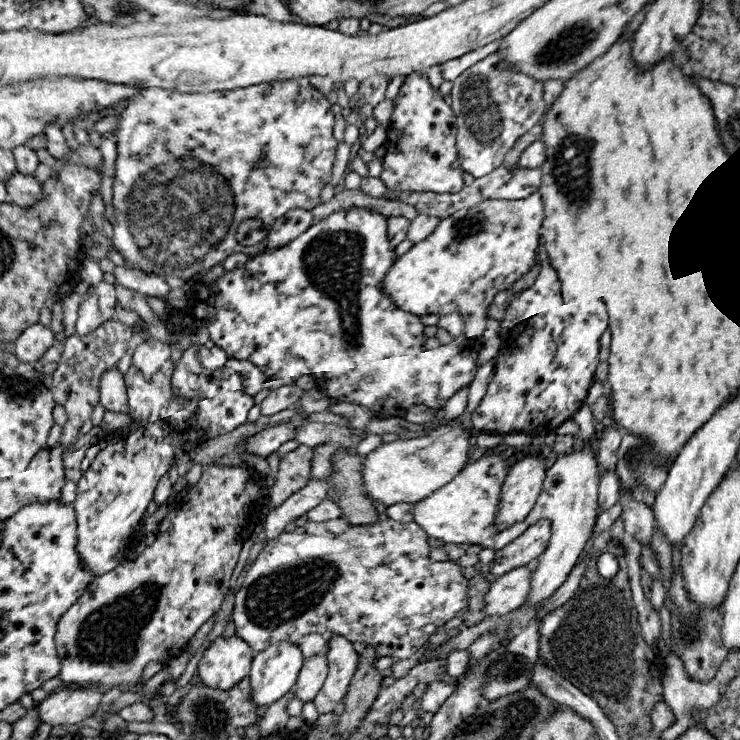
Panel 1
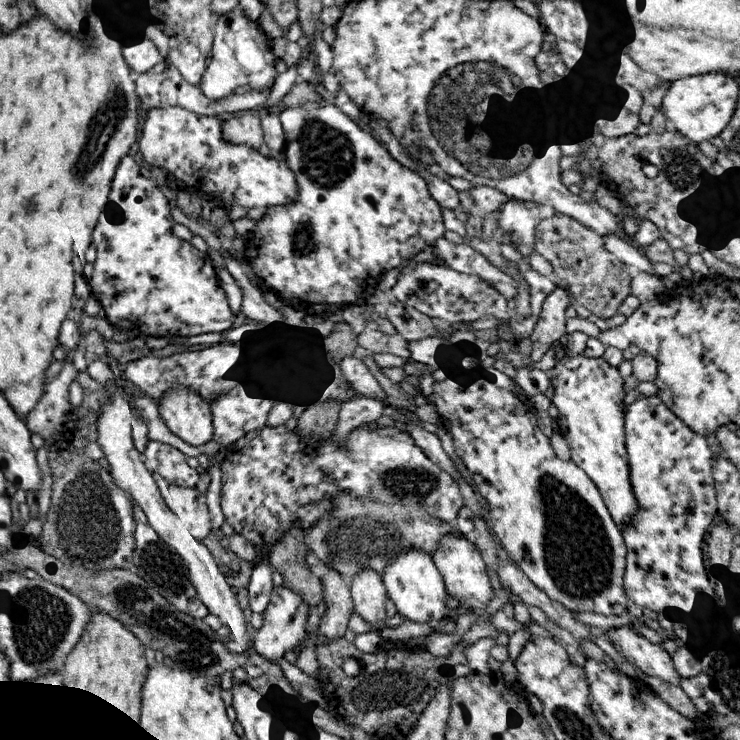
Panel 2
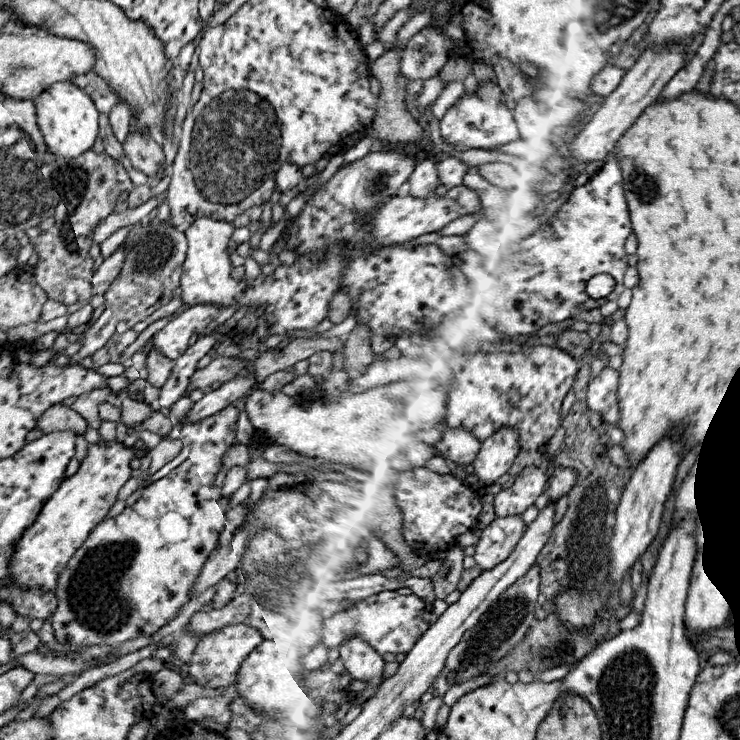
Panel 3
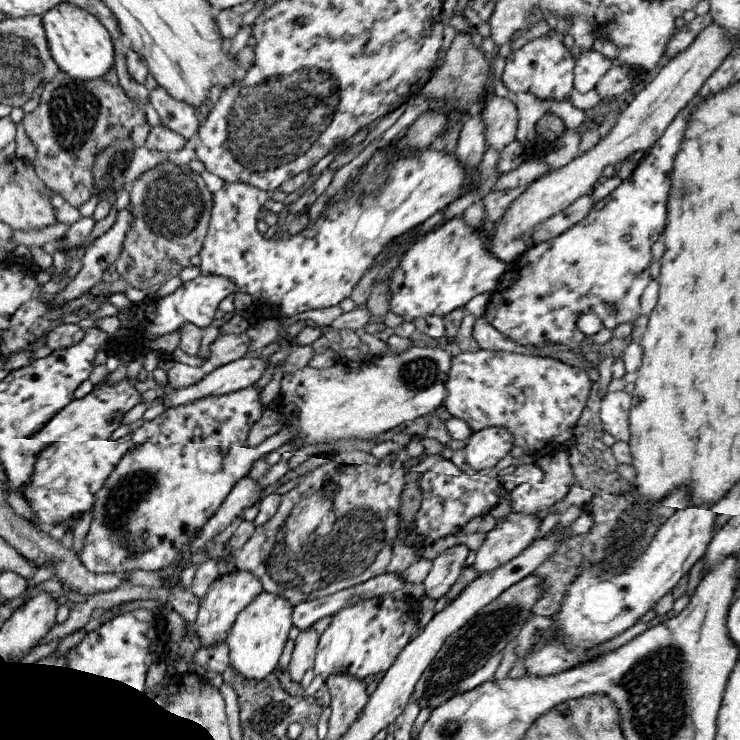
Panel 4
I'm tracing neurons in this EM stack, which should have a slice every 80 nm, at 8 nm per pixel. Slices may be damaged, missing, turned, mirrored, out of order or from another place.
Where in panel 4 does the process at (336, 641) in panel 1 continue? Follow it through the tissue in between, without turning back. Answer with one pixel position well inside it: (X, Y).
(347, 698)

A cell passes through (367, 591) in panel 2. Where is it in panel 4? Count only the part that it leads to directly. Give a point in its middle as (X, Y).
(305, 646)

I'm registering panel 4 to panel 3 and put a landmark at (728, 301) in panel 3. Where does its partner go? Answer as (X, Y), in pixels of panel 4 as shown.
(739, 341)

